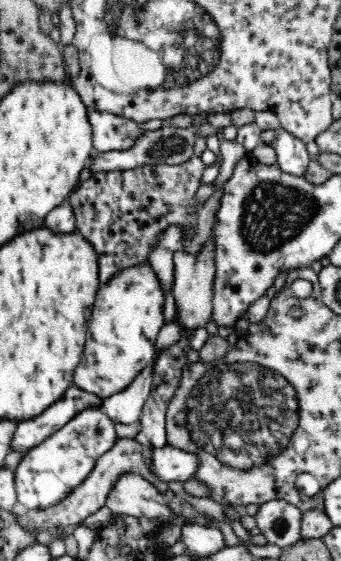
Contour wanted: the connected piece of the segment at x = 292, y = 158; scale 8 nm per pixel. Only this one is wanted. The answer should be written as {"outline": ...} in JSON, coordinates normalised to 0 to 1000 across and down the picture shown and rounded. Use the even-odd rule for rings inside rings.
{"outline":[[[824,228],[789,258],[809,269],[812,291],[833,307],[874,314],[894,307],[912,278],[897,269],[897,257],[871,242]]]}

